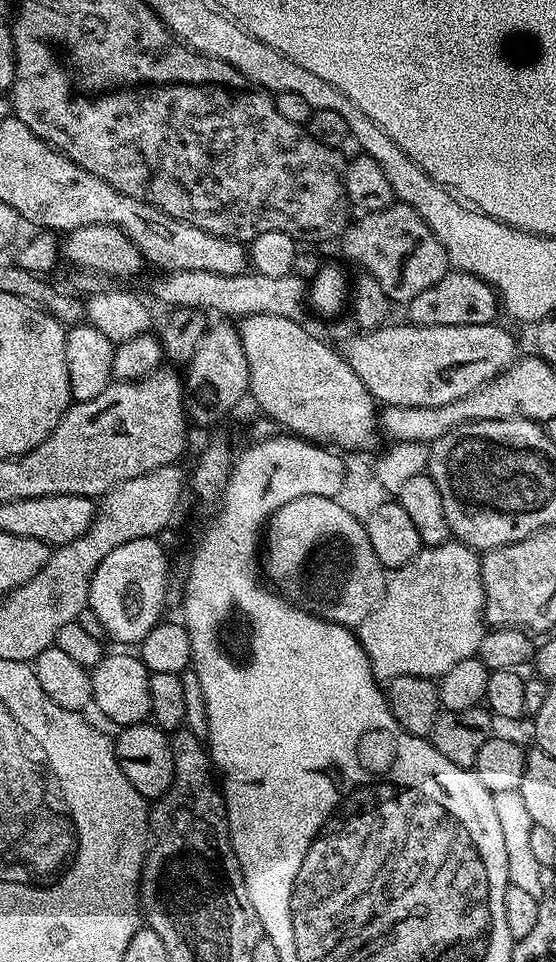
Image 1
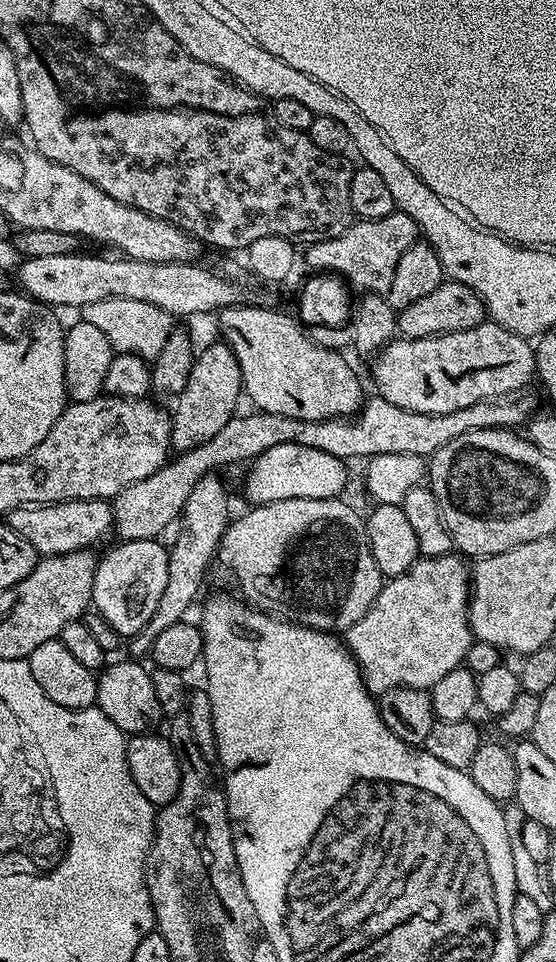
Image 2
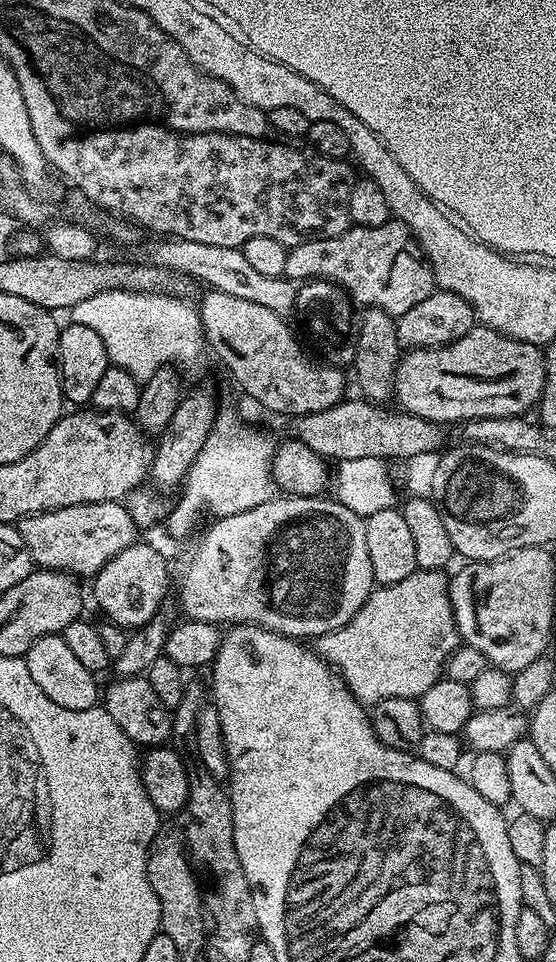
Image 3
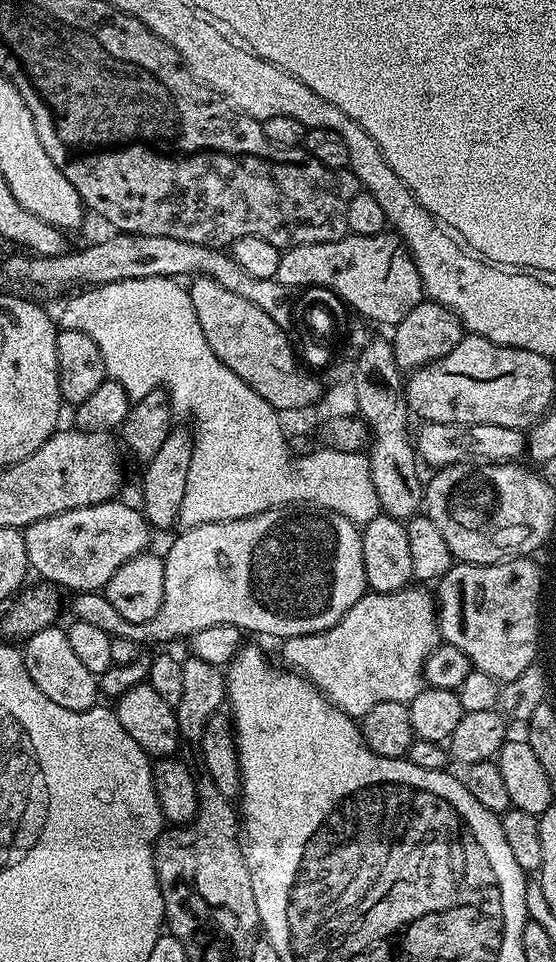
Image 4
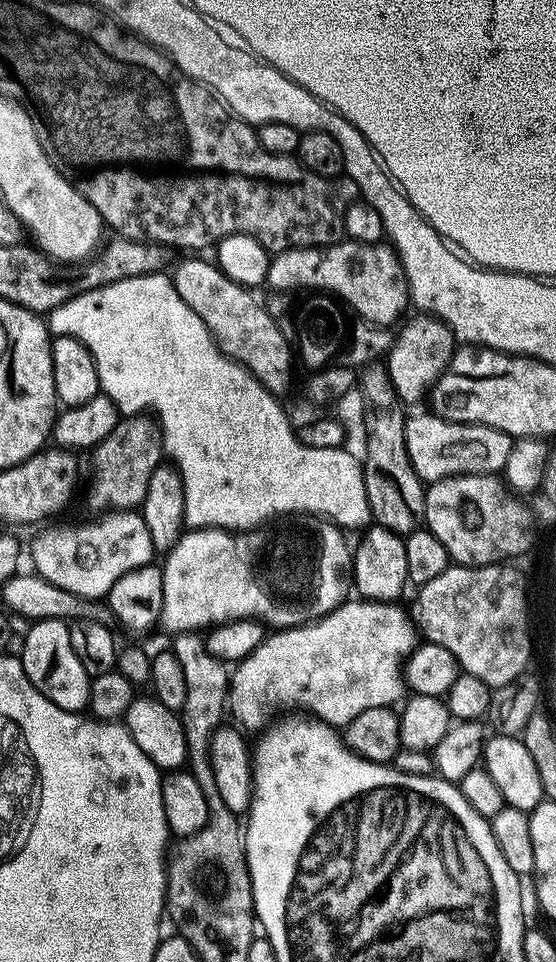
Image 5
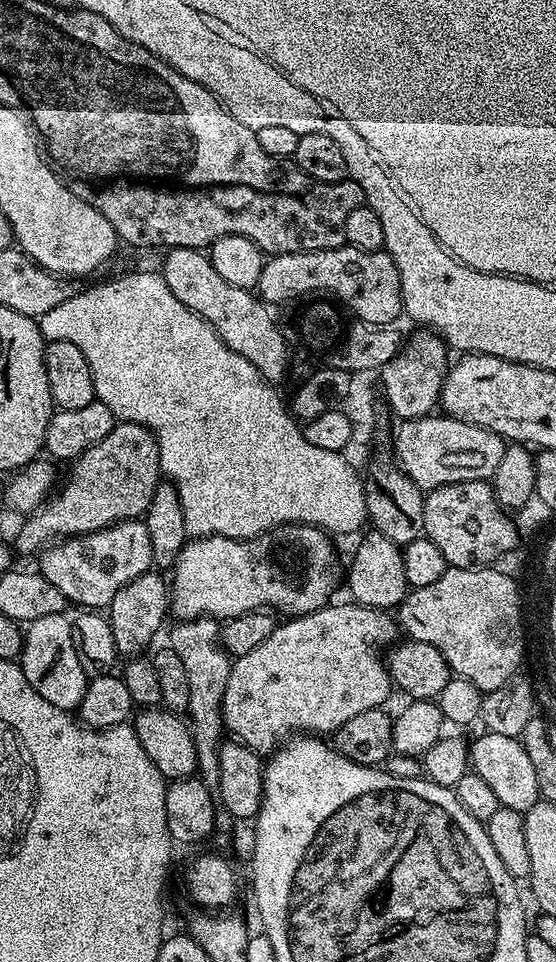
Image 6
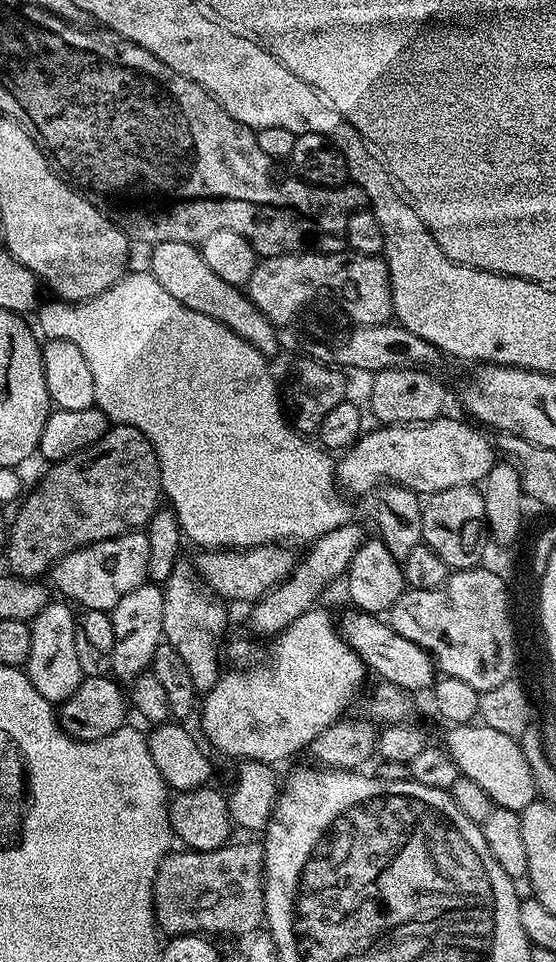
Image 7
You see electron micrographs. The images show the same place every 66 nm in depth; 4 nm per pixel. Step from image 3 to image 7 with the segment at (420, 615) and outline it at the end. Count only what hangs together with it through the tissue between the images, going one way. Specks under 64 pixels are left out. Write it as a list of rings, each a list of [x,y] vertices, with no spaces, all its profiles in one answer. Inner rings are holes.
[[[313,607],[311,612],[302,614],[286,630],[271,641],[272,657],[268,664],[253,672],[228,672],[221,675],[220,681],[209,692],[203,693],[198,708],[203,739],[208,739],[209,749],[217,748],[224,756],[233,756],[236,762],[257,760],[263,764],[279,765],[279,760],[288,760],[295,752],[303,753],[322,730],[336,723],[356,700],[356,691],[364,684],[366,669],[362,658],[350,647],[338,631],[337,625],[320,609]]]

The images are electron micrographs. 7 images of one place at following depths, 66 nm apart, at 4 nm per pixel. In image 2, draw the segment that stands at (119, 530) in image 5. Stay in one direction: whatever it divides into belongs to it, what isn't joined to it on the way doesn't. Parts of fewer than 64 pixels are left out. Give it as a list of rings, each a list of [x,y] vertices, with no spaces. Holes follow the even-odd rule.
[[[63,500],[61,504],[34,504],[27,508],[16,508],[6,517],[8,527],[14,529],[41,557],[70,554],[72,551],[95,549],[95,544],[107,532],[113,531],[112,506],[106,500]]]

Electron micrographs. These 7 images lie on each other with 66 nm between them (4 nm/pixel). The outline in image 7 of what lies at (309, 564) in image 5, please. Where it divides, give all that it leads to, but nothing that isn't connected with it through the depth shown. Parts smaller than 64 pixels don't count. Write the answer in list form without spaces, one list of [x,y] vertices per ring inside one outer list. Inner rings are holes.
[[[263,544],[257,548],[243,550],[208,550],[198,560],[200,579],[211,591],[225,601],[248,600],[255,602],[269,590],[281,584],[298,563],[297,553],[292,553],[291,547],[279,544]]]

